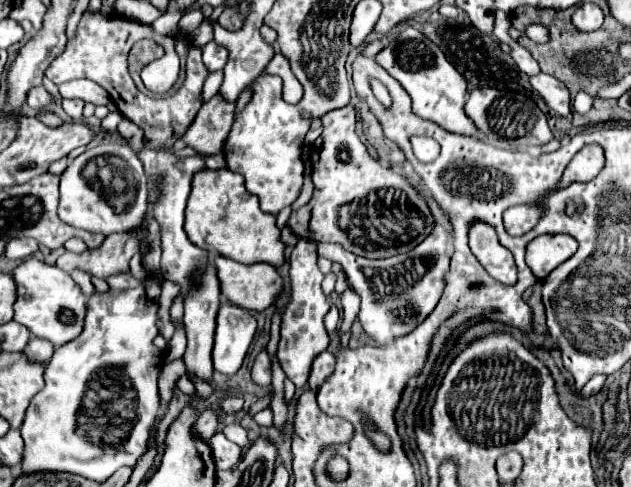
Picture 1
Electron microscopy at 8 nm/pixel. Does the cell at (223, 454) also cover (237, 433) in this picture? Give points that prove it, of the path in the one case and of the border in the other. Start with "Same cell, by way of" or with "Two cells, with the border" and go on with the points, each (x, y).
Two cells, with the border (222, 432), (230, 441), (233, 441), (234, 443), (236, 443), (236, 445), (239, 445), (244, 451)

